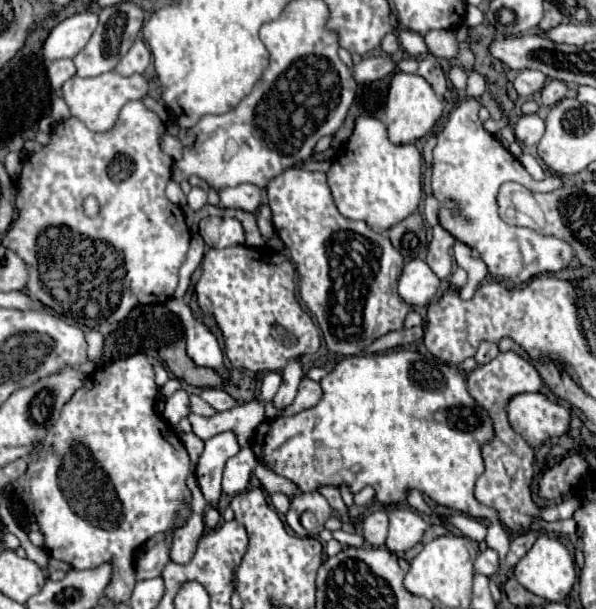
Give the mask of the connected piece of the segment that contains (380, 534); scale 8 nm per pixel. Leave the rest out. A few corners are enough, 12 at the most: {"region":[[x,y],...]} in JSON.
{"region":[[386,511],[370,513],[362,523],[368,545],[382,547],[388,535]]}

